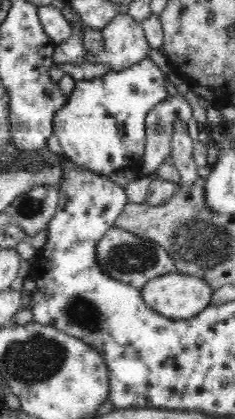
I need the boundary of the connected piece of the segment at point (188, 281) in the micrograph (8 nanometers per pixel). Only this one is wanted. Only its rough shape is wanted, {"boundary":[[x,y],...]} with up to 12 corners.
{"boundary":[[176,271],[141,288],[150,309],[176,320],[205,310],[214,292]]}

